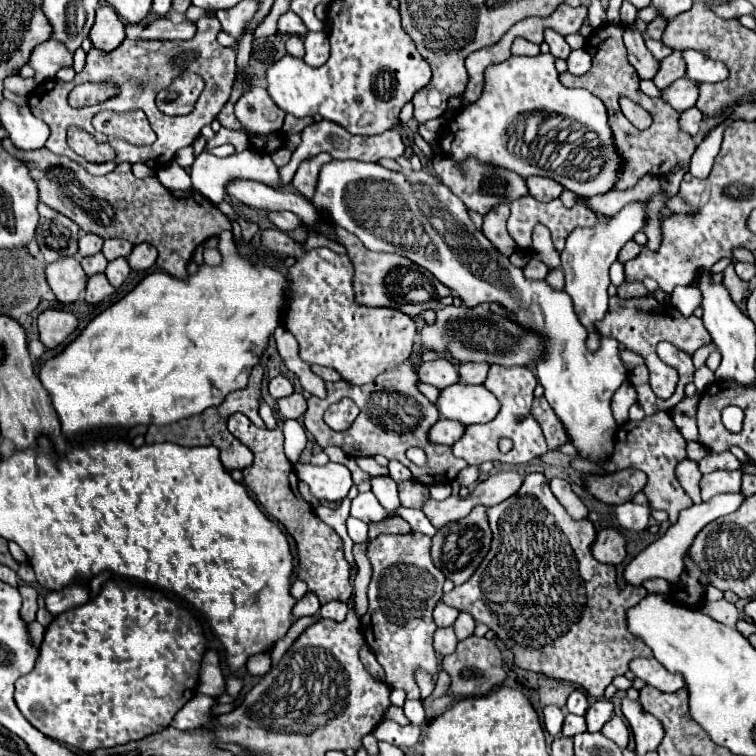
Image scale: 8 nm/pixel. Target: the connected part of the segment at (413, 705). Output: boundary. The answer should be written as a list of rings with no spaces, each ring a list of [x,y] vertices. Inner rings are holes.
[[[405,701],[403,705],[405,717],[409,719],[409,725],[423,725],[425,723],[425,711],[421,701]]]

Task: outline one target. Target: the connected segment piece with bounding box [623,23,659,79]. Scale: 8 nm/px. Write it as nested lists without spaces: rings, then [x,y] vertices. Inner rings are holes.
[[[635,23],[625,25],[625,33],[623,33],[623,41],[629,53],[629,63],[637,69],[641,79],[653,79],[653,75],[659,69],[659,61],[647,51],[645,47],[645,39],[643,35],[637,31]]]

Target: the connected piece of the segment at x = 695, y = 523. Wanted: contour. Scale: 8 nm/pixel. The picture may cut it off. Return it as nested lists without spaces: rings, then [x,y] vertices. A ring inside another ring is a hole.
[[[725,493],[725,495],[715,495],[709,503],[699,503],[699,505],[691,505],[687,509],[683,509],[679,513],[679,521],[675,525],[671,525],[667,529],[667,533],[663,537],[659,537],[657,541],[653,541],[647,549],[643,549],[625,569],[623,569],[623,579],[625,583],[629,585],[641,585],[643,581],[647,579],[655,579],[655,577],[661,577],[669,583],[677,583],[683,569],[685,569],[685,555],[695,539],[695,535],[711,521],[727,515],[727,513],[733,513],[741,503],[743,503],[743,495],[741,493]]]

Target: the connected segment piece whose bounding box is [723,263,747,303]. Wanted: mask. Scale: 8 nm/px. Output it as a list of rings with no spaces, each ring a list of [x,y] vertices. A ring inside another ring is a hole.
[[[733,263],[723,271],[723,285],[725,285],[725,289],[729,291],[729,295],[731,295],[731,299],[733,299],[735,303],[741,303],[741,301],[743,301],[743,291],[747,289],[747,283],[741,281],[741,279],[735,275]]]

